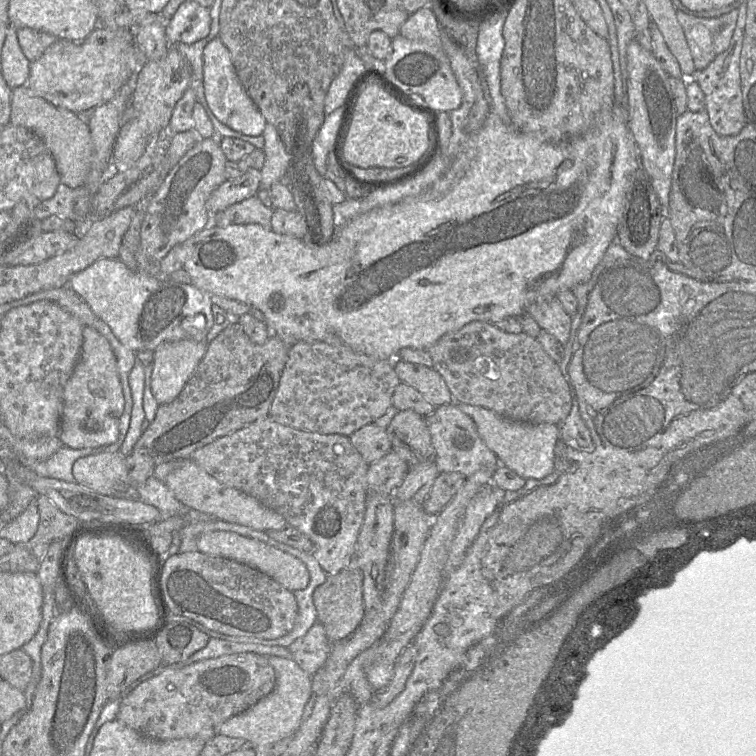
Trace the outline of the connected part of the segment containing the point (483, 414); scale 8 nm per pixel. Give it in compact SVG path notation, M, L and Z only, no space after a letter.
M462 403L457 405L475 422L480 437L497 456L500 464L508 467L524 479L542 479L554 471L555 447L559 440L557 424L513 421L481 406Z

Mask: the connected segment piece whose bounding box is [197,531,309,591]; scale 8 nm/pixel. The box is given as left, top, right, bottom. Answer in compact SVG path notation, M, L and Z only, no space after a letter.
M210 531L203 533L197 540L197 551L212 556L224 557L257 569L289 591L302 590L309 583L308 569L300 559L261 541L234 532Z

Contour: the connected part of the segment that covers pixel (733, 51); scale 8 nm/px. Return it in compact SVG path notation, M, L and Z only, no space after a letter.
M747 1L738 9L738 19L727 49L718 55L704 70L697 71L693 80L704 93L705 110L714 131L721 136L735 136L749 125L743 107L740 77L740 56L745 35Z

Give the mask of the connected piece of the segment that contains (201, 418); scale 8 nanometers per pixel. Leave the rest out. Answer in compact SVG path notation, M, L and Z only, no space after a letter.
M238 322L230 324L208 344L205 356L179 396L159 406L153 422L140 436L133 450L146 452L156 465L171 460L191 459L192 454L203 446L268 417L290 347L274 335L269 336L262 345L255 344Z

